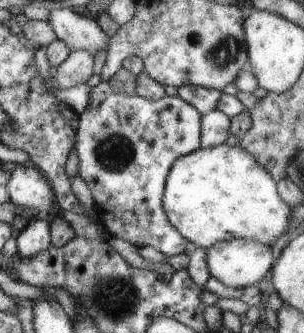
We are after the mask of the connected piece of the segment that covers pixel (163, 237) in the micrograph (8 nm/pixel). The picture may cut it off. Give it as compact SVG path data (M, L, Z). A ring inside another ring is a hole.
M101 81L91 87L89 102L83 113L78 115L75 152L79 158L78 175L91 190L91 198L96 204L96 212L104 222L105 229L113 237L134 244L138 248L155 248L165 256L175 256L186 252L189 242L169 222L163 210L165 181L173 164L195 150L201 148L200 112L181 100L177 95L163 96L150 101L141 96L115 92L111 84Z

